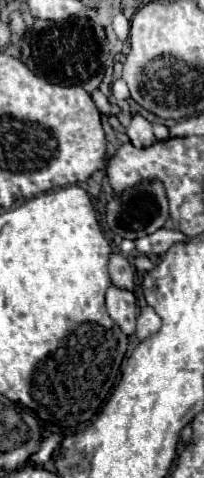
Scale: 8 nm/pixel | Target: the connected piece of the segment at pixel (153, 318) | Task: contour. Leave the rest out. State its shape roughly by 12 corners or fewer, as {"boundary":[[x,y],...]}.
{"boundary":[[143,307],[137,317],[139,341],[157,333],[159,315],[151,307]]}

